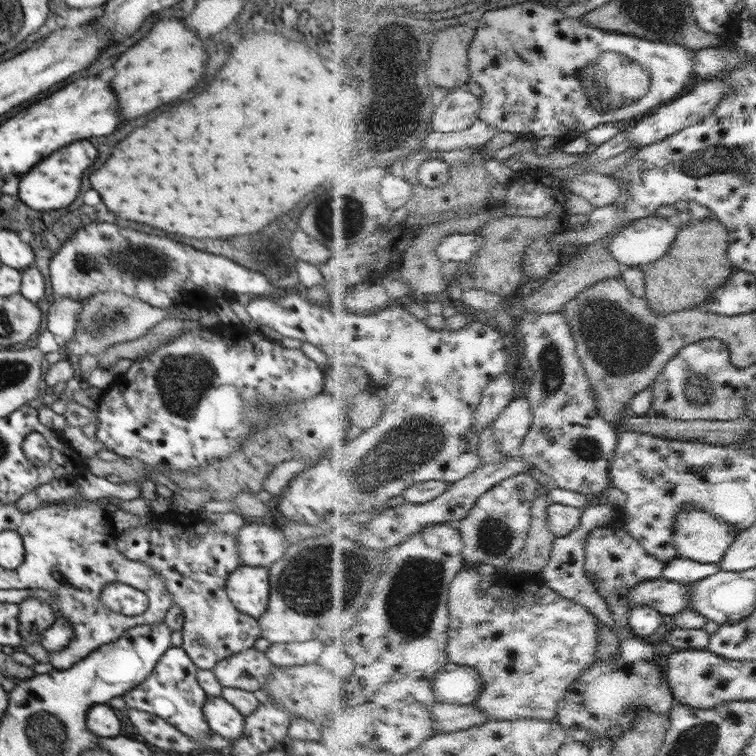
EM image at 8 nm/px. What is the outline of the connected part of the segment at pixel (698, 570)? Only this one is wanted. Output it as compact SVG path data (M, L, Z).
M678 558L668 563L663 577L667 580L690 585L719 574L723 570L720 563L698 562L692 558Z

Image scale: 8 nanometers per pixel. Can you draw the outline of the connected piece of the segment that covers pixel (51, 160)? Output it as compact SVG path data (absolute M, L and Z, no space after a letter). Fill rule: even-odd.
M88 140L74 142L66 148L55 150L52 156L44 158L20 178L20 200L34 210L60 210L70 206L80 194L80 178L84 176L84 170L96 160L96 156L98 152Z

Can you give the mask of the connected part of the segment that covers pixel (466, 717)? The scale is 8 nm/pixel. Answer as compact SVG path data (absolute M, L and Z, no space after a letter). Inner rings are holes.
M438 700L432 710L432 715L438 721L438 727L440 727L438 732L442 733L465 731L490 721L490 715L482 711L476 703L460 704Z

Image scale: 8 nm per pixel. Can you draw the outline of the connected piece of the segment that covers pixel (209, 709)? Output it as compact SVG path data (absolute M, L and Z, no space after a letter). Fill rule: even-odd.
M207 696L202 708L211 731L232 742L244 734L245 716L221 696Z

